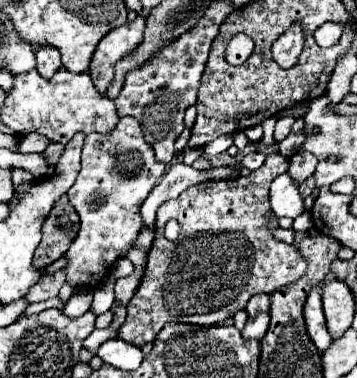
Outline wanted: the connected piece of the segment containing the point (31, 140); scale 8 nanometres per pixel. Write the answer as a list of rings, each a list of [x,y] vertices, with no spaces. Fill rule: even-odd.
[[[31,132],[31,134],[27,134],[27,136],[21,138],[19,152],[23,152],[23,154],[25,154],[25,152],[43,152],[43,150],[49,146],[49,142],[51,142],[51,140],[47,140],[45,136]]]

